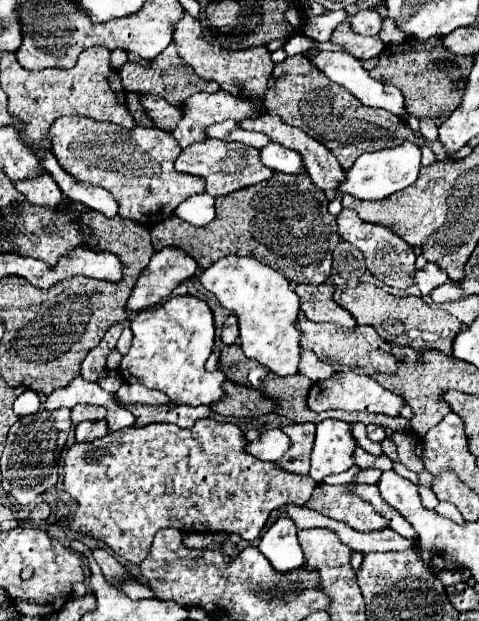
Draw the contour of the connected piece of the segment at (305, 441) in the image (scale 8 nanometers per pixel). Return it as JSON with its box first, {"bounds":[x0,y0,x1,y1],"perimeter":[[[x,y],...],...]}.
{"bounds":[277,424,315,474],"perimeter":[[[289,424],[283,426],[283,432],[291,438],[289,452],[277,460],[277,464],[287,472],[309,474],[309,456],[311,442],[315,442],[315,424]]]}

